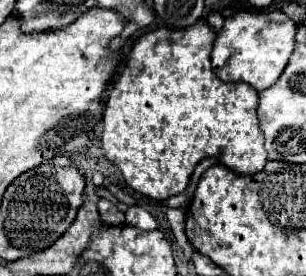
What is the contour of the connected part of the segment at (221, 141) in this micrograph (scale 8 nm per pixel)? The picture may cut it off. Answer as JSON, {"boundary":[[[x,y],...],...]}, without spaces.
{"boundary":[[[197,22],[195,26],[187,28],[187,30],[167,30],[167,28],[157,28],[153,32],[147,32],[145,36],[139,38],[139,42],[133,46],[131,50],[131,56],[129,56],[129,62],[123,70],[123,74],[119,76],[119,80],[115,82],[113,90],[111,90],[111,96],[109,96],[109,102],[105,106],[105,112],[103,112],[103,134],[101,134],[101,150],[103,150],[103,156],[105,160],[109,160],[111,164],[115,164],[121,174],[123,174],[123,180],[139,194],[147,196],[147,198],[153,198],[153,200],[167,200],[171,196],[177,196],[181,194],[187,184],[189,184],[189,178],[195,170],[195,166],[203,160],[203,158],[217,158],[223,166],[227,166],[229,170],[237,172],[237,174],[243,174],[243,176],[249,176],[249,174],[257,174],[261,172],[261,168],[265,166],[267,162],[267,152],[263,148],[263,136],[261,136],[261,130],[259,130],[259,122],[257,122],[257,90],[251,88],[249,84],[245,82],[221,82],[213,70],[211,70],[211,48],[213,48],[213,40],[215,40],[215,32],[205,24],[205,22]]]}

